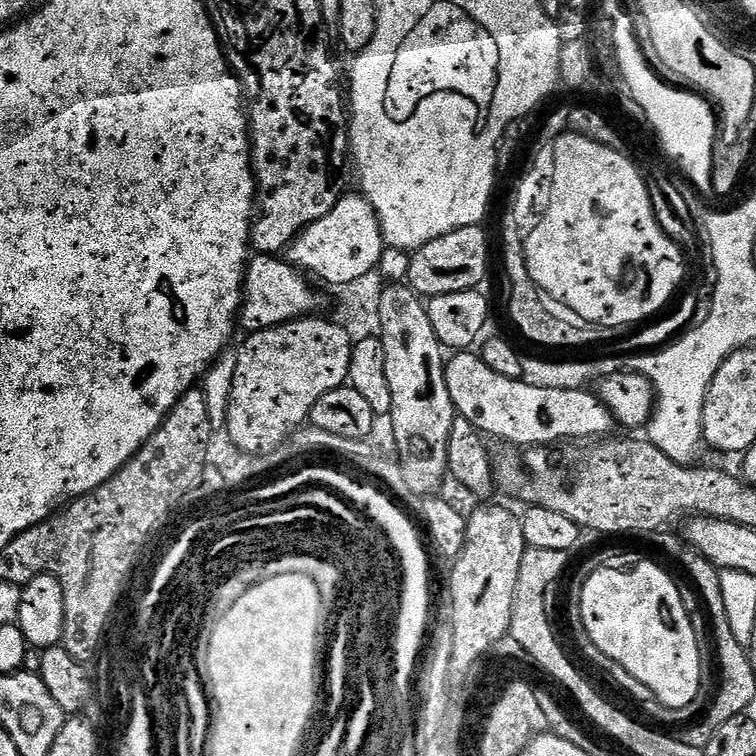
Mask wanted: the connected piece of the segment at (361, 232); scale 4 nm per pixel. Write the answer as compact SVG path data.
M348 192L330 214L308 226L288 247L284 256L291 266L344 288L367 272L377 269L385 247L384 232L373 204L363 193Z

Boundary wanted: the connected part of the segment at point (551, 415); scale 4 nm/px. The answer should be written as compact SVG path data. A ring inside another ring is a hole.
M460 350L455 353L456 356L447 361L445 367L445 378L446 384L450 390L450 396L453 398L453 404L456 407L457 413L464 416L467 420L470 421L474 426L478 426L480 431L487 434L489 437L497 436L500 440L509 440L512 444L528 444L527 446L552 446L548 444L559 445L561 442L559 440L564 440L567 436L592 436L588 438L604 438L609 435L608 432L611 430L612 426L614 427L614 417L611 412L609 412L607 405L600 400L599 395L595 391L580 389L538 389L537 387L528 386L526 382L522 379L512 380L510 377L503 377L502 374L498 374L494 370L490 370L490 366L486 366L486 362L479 355L475 356L475 351L472 350Z

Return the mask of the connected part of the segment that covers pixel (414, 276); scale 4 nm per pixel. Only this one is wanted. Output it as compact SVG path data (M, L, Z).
M479 224L466 226L450 234L442 234L442 238L434 238L434 242L426 242L426 246L417 248L411 253L407 283L421 298L479 289L480 283L488 276L488 263L492 260L492 248L484 230Z

